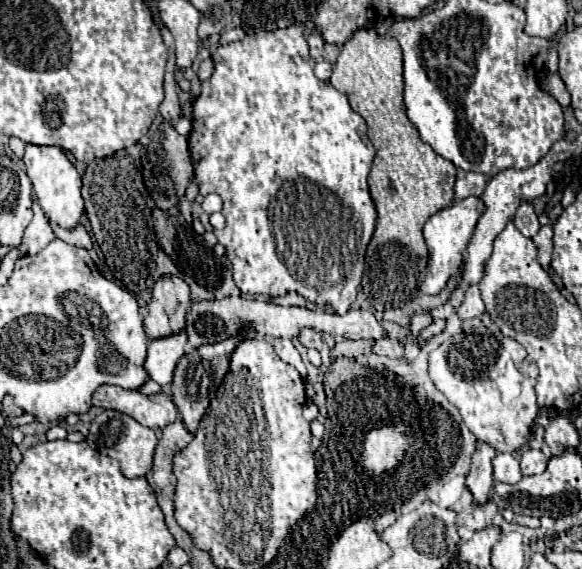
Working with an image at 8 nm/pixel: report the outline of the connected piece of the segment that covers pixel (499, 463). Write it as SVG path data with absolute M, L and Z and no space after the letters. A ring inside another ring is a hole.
M498 453L494 457L494 479L502 483L518 483L522 479L520 461L510 453Z

